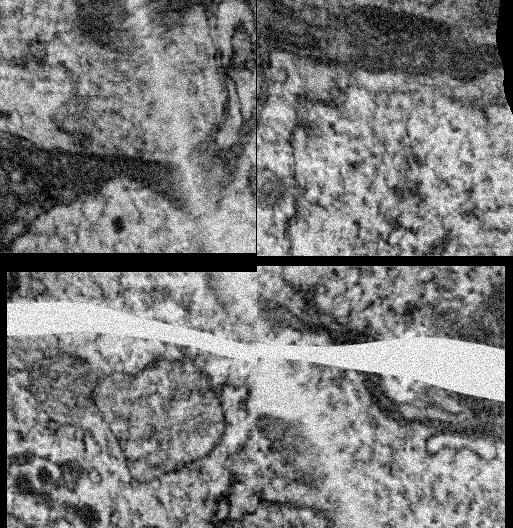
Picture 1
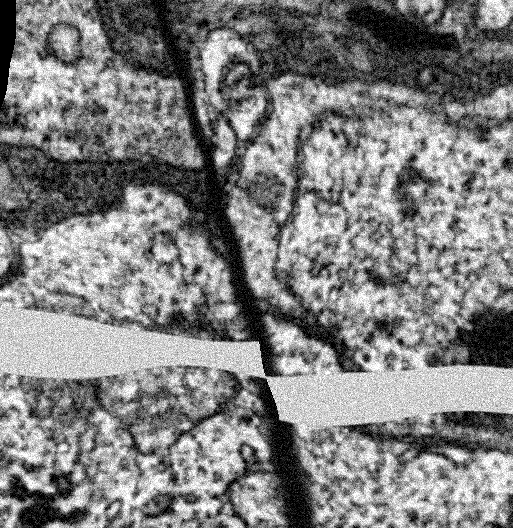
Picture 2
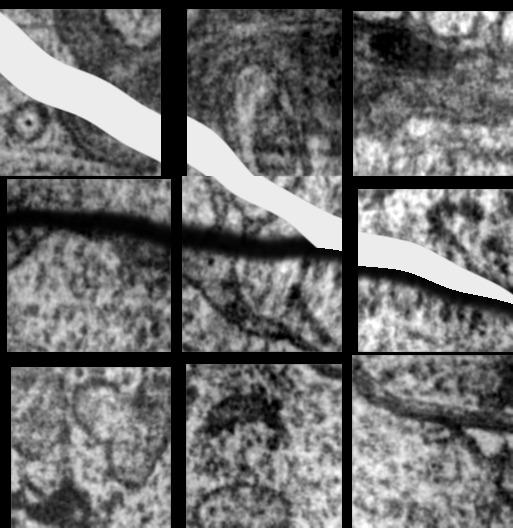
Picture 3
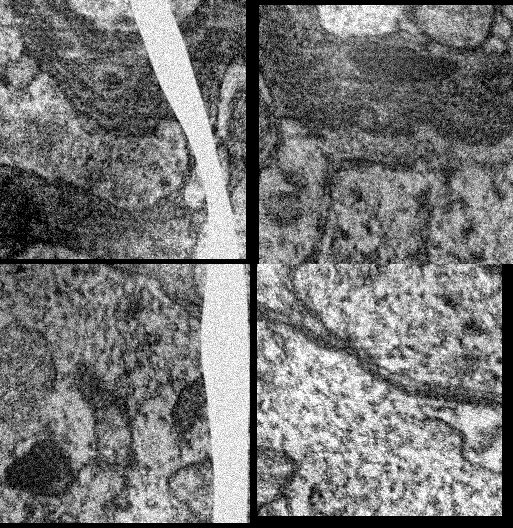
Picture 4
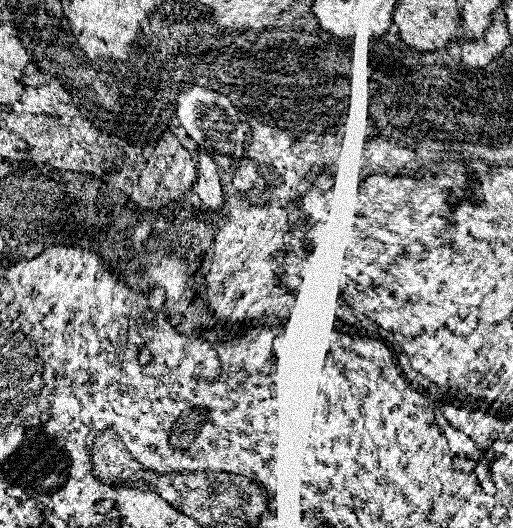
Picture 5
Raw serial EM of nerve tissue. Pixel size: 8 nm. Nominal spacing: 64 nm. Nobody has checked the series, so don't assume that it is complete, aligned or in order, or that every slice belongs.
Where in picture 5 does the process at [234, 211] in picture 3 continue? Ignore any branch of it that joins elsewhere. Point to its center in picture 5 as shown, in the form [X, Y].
[208, 186]

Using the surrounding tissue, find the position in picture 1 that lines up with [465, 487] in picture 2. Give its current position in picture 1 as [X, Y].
[484, 485]

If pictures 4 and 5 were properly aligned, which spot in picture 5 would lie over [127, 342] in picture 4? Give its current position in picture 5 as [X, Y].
[125, 359]

